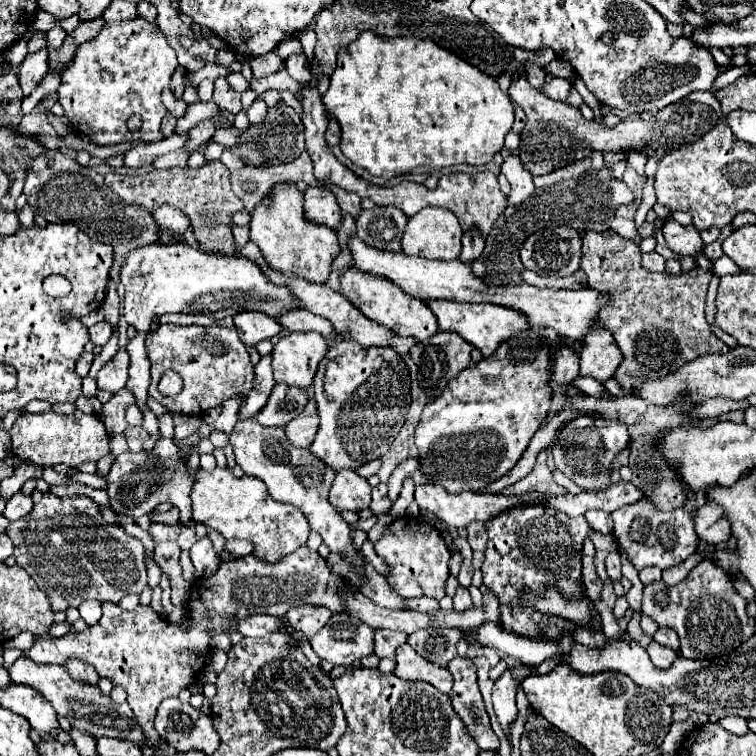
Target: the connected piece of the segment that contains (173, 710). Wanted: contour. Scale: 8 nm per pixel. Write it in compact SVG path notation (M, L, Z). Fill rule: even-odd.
M165 699L159 705L155 729L175 751L197 749L213 755L221 741L213 727L211 715L193 709L189 703L181 703L179 699Z

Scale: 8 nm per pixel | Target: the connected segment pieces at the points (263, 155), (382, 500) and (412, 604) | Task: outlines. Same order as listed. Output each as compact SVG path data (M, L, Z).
M279 101L277 107L267 109L267 121L263 123L249 123L247 129L239 131L239 145L227 147L233 155L237 155L245 165L269 165L269 155L275 155L279 151L281 163L297 159L301 151L305 149L305 139L303 139L303 127L301 127L301 117L299 113L289 107L287 103Z
M379 483L377 487L373 487L373 501L371 501L369 509L375 515L383 515L383 513L391 511L391 499L387 497L387 485L385 483Z
M429 597L409 599L409 601L405 601L405 605L409 605L409 609L419 611L419 613L427 613L427 611L437 611L439 609L439 601L437 599L429 599Z

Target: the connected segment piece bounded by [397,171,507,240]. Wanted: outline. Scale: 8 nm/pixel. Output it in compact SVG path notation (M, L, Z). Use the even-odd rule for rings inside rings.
M481 171L475 175L467 175L467 173L451 173L439 179L439 187L435 191L429 191L423 185L423 191L417 189L419 185L415 185L413 189L407 187L407 191L401 191L401 207L407 217L415 215L419 209L435 205L435 207L445 207L449 211L453 211L459 217L459 223L463 227L463 231L469 231L471 227L479 227L483 231L483 238L486 240L487 235L493 227L493 221L505 211L507 207L507 197L499 191L497 185L497 177L491 171Z

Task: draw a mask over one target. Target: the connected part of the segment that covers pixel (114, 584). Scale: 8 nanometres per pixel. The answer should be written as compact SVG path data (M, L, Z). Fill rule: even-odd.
M43 495L43 499L27 513L25 517L13 521L7 529L7 535L15 543L17 563L37 581L39 589L49 597L51 609L67 611L67 607L79 607L85 599L113 601L117 603L123 595L141 593L147 585L147 567L145 567L145 547L139 539L125 533L117 523L107 523L101 515L99 505L87 495L59 499L55 495Z

